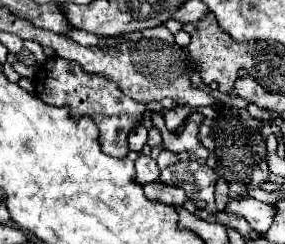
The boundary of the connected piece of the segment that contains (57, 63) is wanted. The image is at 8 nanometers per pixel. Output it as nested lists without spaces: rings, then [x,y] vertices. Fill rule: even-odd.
[[[47,58],[35,74],[35,92],[37,96],[53,106],[67,106],[71,110],[71,118],[79,122],[83,116],[91,118],[99,132],[101,132],[101,148],[105,154],[115,158],[125,158],[127,148],[127,134],[143,124],[143,114],[147,110],[145,104],[139,104],[131,98],[127,98],[113,82],[107,82],[103,76],[85,74],[77,62],[65,60],[65,58]],[[99,118],[99,120],[97,120]]]

